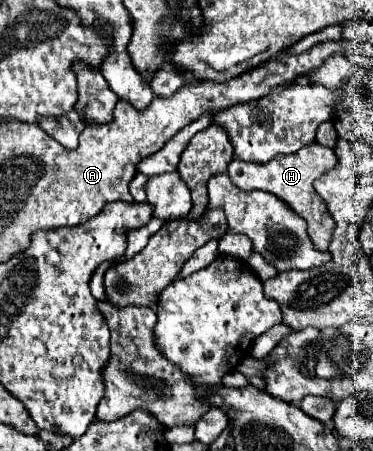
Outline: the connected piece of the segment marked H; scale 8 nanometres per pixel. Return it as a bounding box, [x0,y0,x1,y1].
[228,141,338,251]

